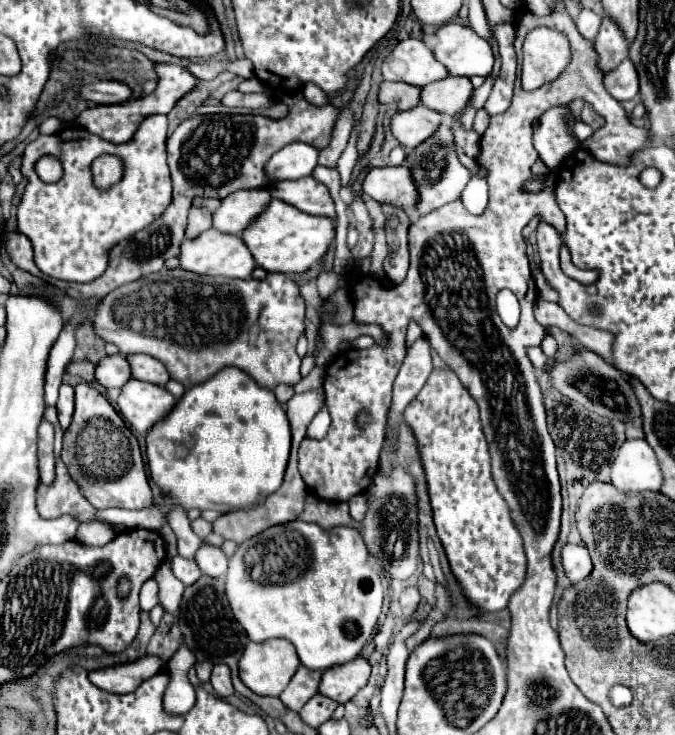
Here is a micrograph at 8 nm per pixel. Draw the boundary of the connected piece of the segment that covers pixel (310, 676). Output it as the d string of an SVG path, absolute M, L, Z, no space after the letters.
M298 668L286 690L280 694L280 700L294 712L300 712L300 708L318 692L322 672L310 672L308 668Z

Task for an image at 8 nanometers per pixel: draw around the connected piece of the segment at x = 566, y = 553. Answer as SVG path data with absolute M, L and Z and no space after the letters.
M566 542L562 548L562 566L570 582L580 582L592 572L592 560L582 544Z

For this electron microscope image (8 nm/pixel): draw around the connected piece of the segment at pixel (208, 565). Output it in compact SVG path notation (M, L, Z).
M206 542L200 544L194 560L198 562L198 566L202 568L204 574L214 576L214 578L216 578L216 576L222 576L222 574L226 572L226 568L228 568L228 558L226 558L226 554L222 552L222 548L220 548L220 546L206 544Z

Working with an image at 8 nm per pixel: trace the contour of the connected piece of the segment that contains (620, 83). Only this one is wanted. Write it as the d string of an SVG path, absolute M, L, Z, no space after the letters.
M624 60L603 78L606 91L616 100L632 100L638 94L638 74L632 60Z

